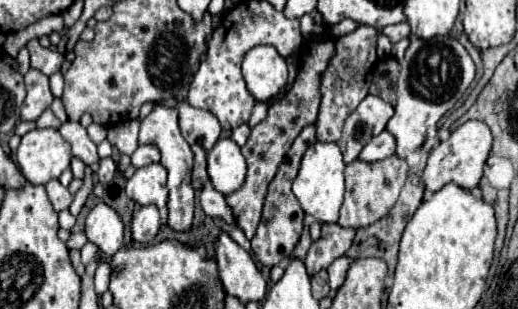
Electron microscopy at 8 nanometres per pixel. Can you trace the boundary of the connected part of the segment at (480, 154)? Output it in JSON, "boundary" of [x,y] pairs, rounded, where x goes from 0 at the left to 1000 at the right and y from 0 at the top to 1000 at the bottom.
{"boundary":[[[898,392],[886,405],[863,456],[851,456],[824,515],[824,540],[817,560],[820,612],[847,618],[863,592],[882,592],[894,612],[917,612],[925,599],[925,579],[932,573],[932,540],[948,489],[948,424],[929,392]]]}

